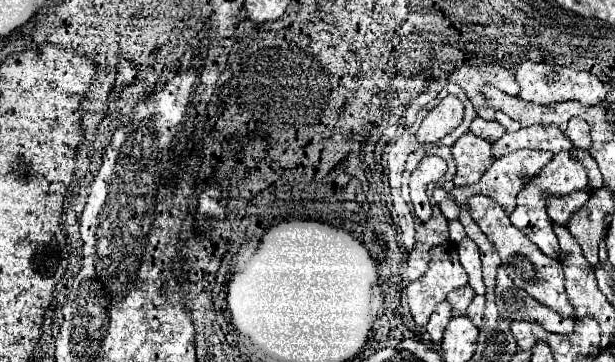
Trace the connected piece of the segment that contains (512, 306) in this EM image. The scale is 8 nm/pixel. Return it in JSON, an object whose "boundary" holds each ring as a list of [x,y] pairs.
{"boundary":[[[503,268],[497,270],[497,288],[495,288],[495,302],[499,314],[507,320],[535,320],[545,330],[557,334],[571,334],[575,330],[575,318],[561,318],[561,314],[553,312],[545,304],[537,302],[525,290],[517,288],[513,280],[505,274]]]}

